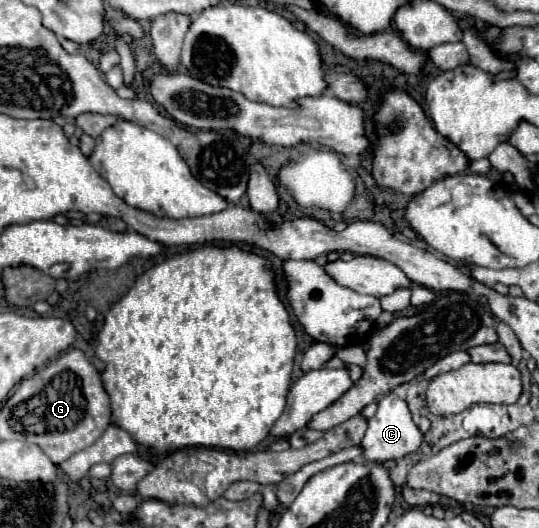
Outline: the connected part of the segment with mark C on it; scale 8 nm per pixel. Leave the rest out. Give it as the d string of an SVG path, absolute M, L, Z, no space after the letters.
M391 391L387 395L383 395L383 399L379 401L379 409L377 409L375 417L369 419L369 427L365 431L365 437L361 439L361 449L363 449L363 457L367 461L383 463L389 459L401 459L401 457L417 451L421 441L423 441L423 435L417 429L417 425L413 423L407 403Z

